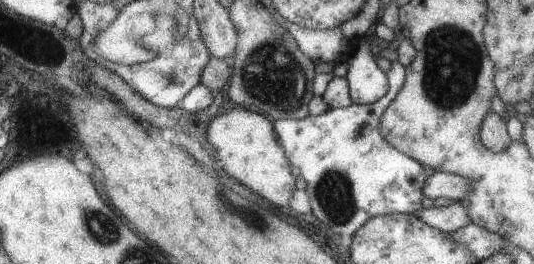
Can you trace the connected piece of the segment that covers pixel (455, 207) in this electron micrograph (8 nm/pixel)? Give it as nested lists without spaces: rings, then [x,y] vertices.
[[[454,202],[447,207],[422,208],[415,211],[414,216],[421,219],[428,227],[439,229],[447,234],[454,233],[457,229],[471,223],[467,211],[460,202]]]

